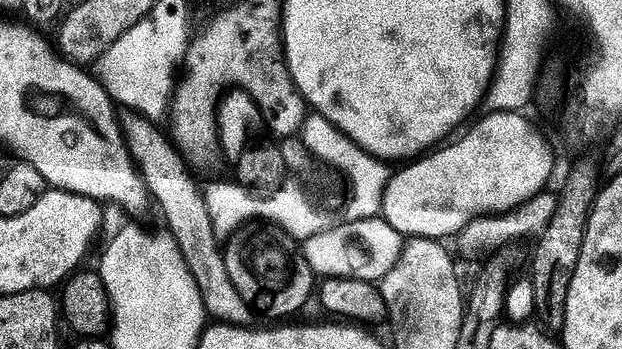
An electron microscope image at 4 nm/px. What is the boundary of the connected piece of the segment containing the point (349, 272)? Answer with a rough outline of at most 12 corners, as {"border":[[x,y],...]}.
{"border":[[383,216],[303,242],[317,278],[379,283],[405,240]]}

